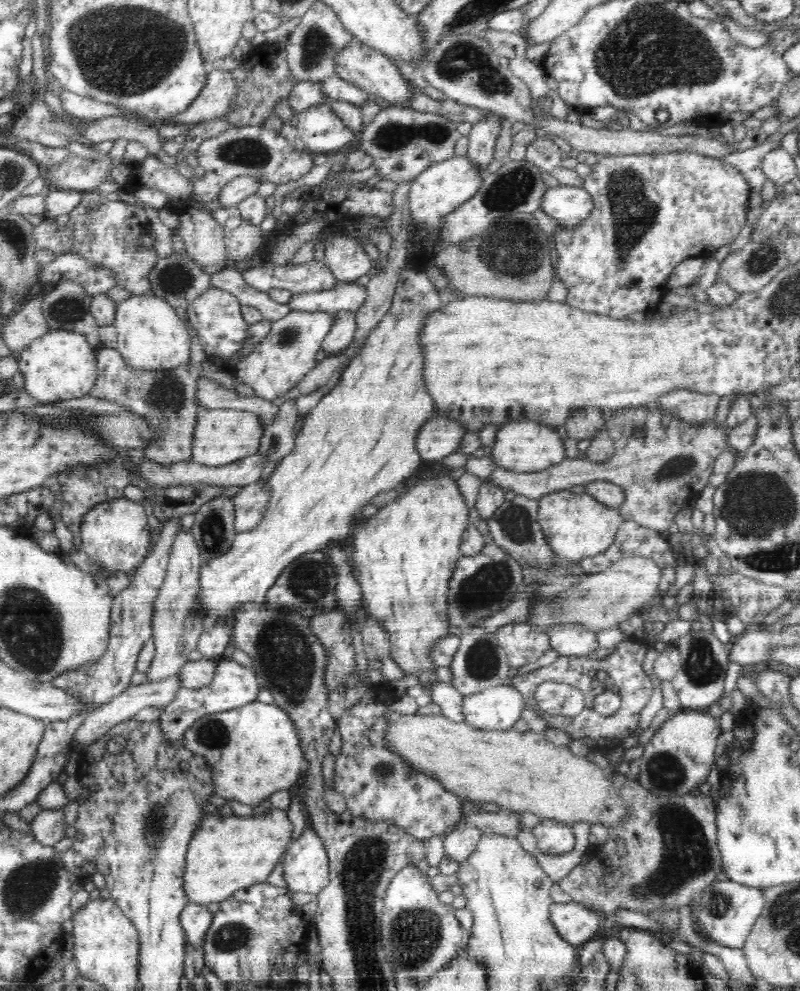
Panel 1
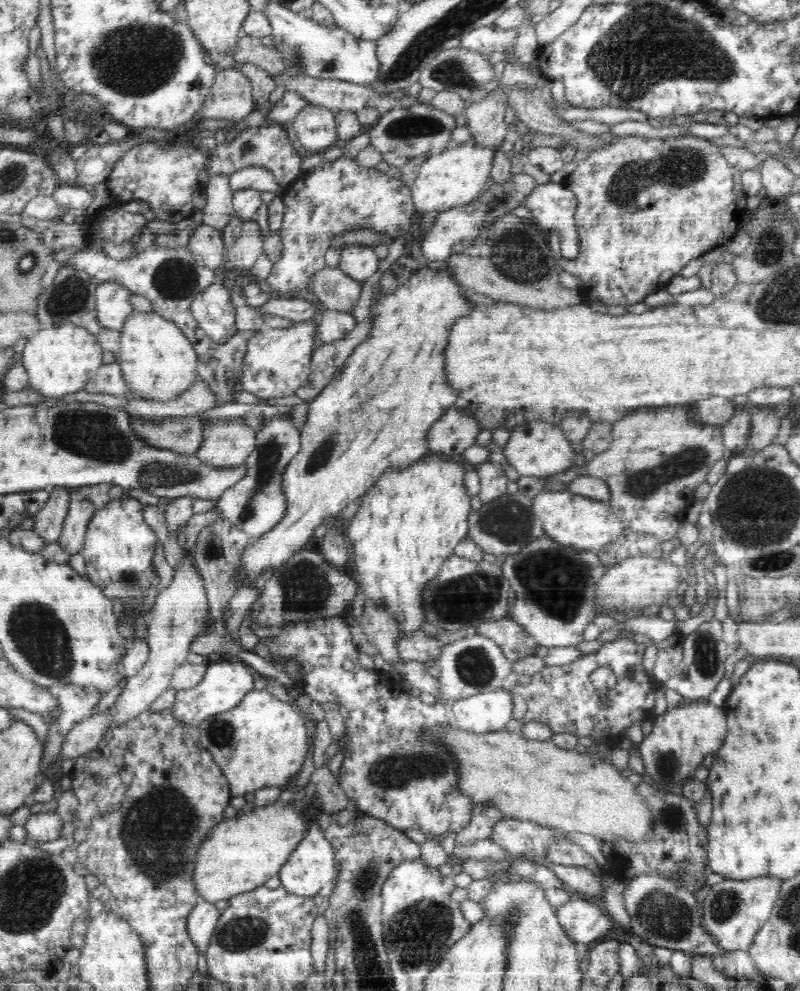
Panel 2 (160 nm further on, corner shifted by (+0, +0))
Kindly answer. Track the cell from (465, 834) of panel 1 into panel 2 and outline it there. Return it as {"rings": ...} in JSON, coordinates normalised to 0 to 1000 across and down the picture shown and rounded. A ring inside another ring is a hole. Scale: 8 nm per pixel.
{"rings":[[[606,809],[594,810],[585,834],[580,838],[570,841],[570,852],[586,853],[594,848],[614,846],[618,834],[631,824],[631,821],[618,812]]]}

